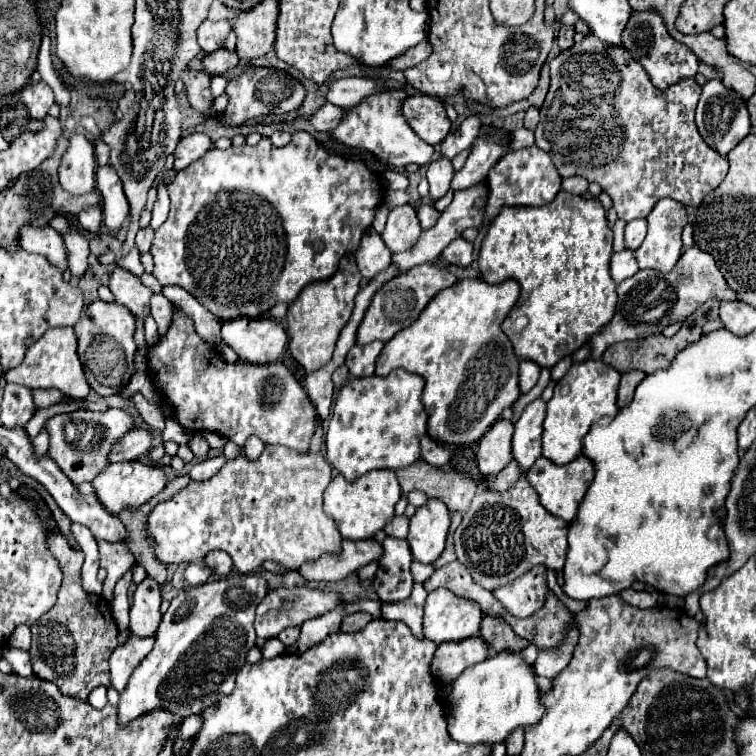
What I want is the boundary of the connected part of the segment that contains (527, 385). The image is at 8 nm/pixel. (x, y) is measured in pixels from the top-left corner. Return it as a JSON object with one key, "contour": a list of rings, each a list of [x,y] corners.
{"contour":[[[520,362],[520,370],[518,370],[518,386],[520,386],[520,394],[528,394],[540,376],[540,368],[532,366],[532,362]]]}

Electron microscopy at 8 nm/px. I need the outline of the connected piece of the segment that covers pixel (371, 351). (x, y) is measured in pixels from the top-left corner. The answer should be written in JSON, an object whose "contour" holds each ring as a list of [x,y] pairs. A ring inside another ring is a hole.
{"contour":[[[370,342],[366,346],[354,346],[350,352],[348,352],[348,358],[346,358],[346,366],[350,370],[352,376],[372,376],[374,374],[374,368],[376,368],[376,358],[382,350],[382,342]]]}

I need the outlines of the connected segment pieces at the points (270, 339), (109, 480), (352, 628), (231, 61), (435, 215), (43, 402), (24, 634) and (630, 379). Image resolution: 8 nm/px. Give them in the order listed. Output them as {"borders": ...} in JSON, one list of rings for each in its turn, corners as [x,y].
{"borders":[[[[236,318],[222,324],[222,342],[228,344],[242,362],[270,364],[282,356],[288,336],[272,318]]],[[[130,461],[122,463],[112,463],[103,472],[101,472],[94,480],[92,480],[92,488],[94,494],[98,498],[98,502],[112,514],[118,516],[120,510],[124,508],[136,508],[144,502],[148,502],[156,492],[160,492],[166,486],[166,476],[162,468],[152,468],[146,466],[142,462]]],[[[356,612],[356,614],[350,614],[350,616],[346,616],[346,618],[342,620],[340,630],[342,630],[342,632],[358,632],[358,630],[362,630],[370,620],[372,620],[372,614]]],[[[220,48],[220,50],[212,52],[212,54],[208,54],[202,62],[204,62],[204,68],[206,68],[208,74],[222,74],[222,72],[238,66],[240,58],[238,58],[236,52]]],[[[418,204],[418,208],[416,208],[416,214],[418,214],[420,226],[422,226],[424,230],[432,228],[432,226],[436,224],[436,220],[440,218],[440,212],[438,212],[434,206],[430,206],[430,204]]],[[[34,390],[34,402],[38,408],[48,408],[52,404],[58,404],[60,398],[64,398],[64,392],[60,390]]],[[[18,626],[14,630],[14,636],[8,640],[8,644],[12,648],[20,648],[20,650],[28,650],[30,648],[30,628],[28,626]]],[[[632,370],[632,372],[626,372],[624,378],[620,380],[620,386],[618,386],[618,406],[624,408],[626,406],[626,394],[634,394],[636,386],[642,382],[646,374],[644,372],[638,372],[638,370]]]]}

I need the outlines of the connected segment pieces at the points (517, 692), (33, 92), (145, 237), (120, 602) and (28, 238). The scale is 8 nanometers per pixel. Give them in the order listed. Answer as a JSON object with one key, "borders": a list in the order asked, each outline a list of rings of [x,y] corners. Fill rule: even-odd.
{"borders":[[[[500,652],[484,662],[464,670],[452,684],[452,694],[446,702],[448,734],[458,744],[498,744],[516,728],[536,724],[544,706],[540,706],[540,692],[536,686],[536,672],[518,654]]],[[[34,82],[20,90],[20,100],[32,118],[44,118],[54,104],[54,94],[46,82]]],[[[150,226],[138,230],[138,234],[136,234],[136,246],[138,246],[140,252],[148,252],[150,250],[150,246],[152,246],[152,234],[154,234],[154,230]]],[[[128,572],[116,586],[116,600],[112,602],[112,614],[116,618],[116,624],[120,626],[120,630],[126,630],[128,628],[128,610],[130,610],[130,604],[128,604],[128,598],[126,598],[126,590],[130,586],[130,578],[132,578],[132,572]]],[[[22,226],[18,232],[18,244],[32,254],[46,254],[54,266],[60,266],[60,270],[66,270],[68,266],[62,236],[50,226]]]]}

